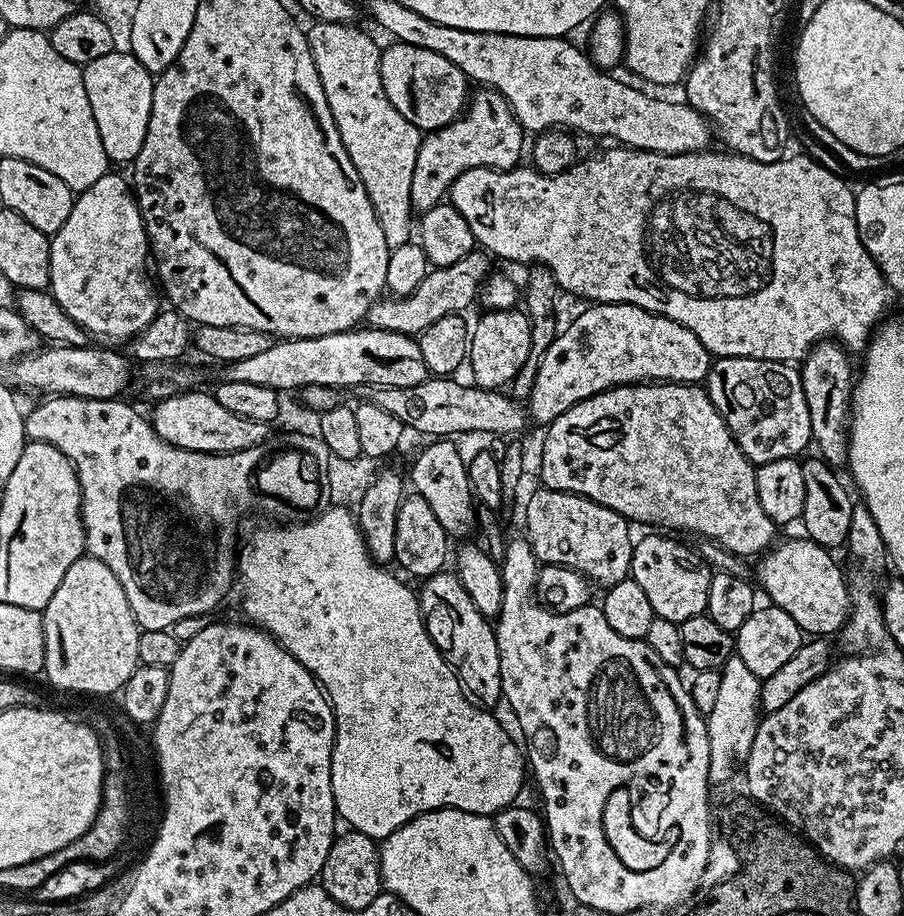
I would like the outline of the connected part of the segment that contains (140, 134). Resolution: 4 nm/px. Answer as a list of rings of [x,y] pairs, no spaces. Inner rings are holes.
[[[114,50],[94,58],[94,62],[83,65],[86,98],[90,98],[90,110],[98,126],[98,138],[102,138],[102,150],[106,150],[113,165],[131,165],[136,159],[142,142],[146,142],[146,126],[150,122],[152,109],[153,73],[138,62],[131,51]]]

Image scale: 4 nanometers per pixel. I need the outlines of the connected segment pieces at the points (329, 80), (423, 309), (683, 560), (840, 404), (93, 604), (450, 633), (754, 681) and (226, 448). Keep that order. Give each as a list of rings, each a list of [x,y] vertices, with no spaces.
[[[316,22],[307,29],[308,45],[314,58],[314,66],[318,70],[318,78],[322,82],[322,90],[326,94],[326,102],[330,106],[330,114],[338,126],[338,134],[342,138],[342,146],[346,146],[346,154],[350,154],[350,162],[354,162],[354,170],[362,178],[368,191],[370,202],[378,214],[378,222],[382,226],[382,234],[386,234],[389,249],[402,246],[414,236],[414,209],[410,198],[410,178],[414,178],[414,162],[418,158],[418,150],[422,133],[415,128],[394,106],[390,106],[390,98],[382,90],[382,74],[380,73],[381,45],[376,45],[355,23],[335,24],[334,22]]]
[[[473,250],[466,258],[448,267],[431,269],[411,295],[386,296],[373,303],[366,317],[367,323],[374,328],[418,336],[439,318],[465,313],[465,309],[477,301],[480,287],[491,273],[489,261],[486,252]]]
[[[671,535],[644,536],[632,546],[632,570],[630,578],[642,586],[646,599],[656,611],[657,617],[675,624],[686,618],[705,615],[710,594],[713,569],[702,559],[695,547],[687,548],[680,540],[671,540]]]
[[[829,338],[812,345],[802,363],[799,365],[802,378],[802,394],[806,394],[806,410],[810,410],[810,430],[812,431],[812,444],[817,448],[819,459],[825,460],[828,467],[840,470],[848,462],[848,441],[850,439],[850,413],[852,410],[852,389],[854,387],[854,368],[849,353],[837,341]]]
[[[83,555],[66,570],[66,578],[58,582],[58,590],[54,590],[54,598],[42,609],[44,617],[44,670],[43,675],[56,688],[64,692],[89,692],[92,696],[104,696],[107,692],[119,693],[130,678],[130,674],[140,664],[138,658],[138,638],[141,627],[136,623],[130,610],[130,602],[126,602],[126,590],[122,590],[122,582],[114,578],[114,570],[98,558]]]
[[[455,571],[436,572],[421,584],[424,585],[418,588],[418,599],[420,614],[424,616],[424,629],[442,658],[456,671],[460,687],[481,705],[499,705],[502,700],[502,678],[493,621],[484,616],[478,606],[474,606],[474,598],[470,598]]]
[[[733,655],[719,669],[718,698],[714,710],[706,717],[710,738],[710,773],[732,772],[736,767],[747,765],[750,746],[754,746],[756,728],[762,719],[760,707],[761,677],[749,670],[742,658]]]
[[[182,391],[176,396],[155,401],[153,408],[156,409],[150,415],[150,423],[158,438],[170,446],[191,452],[241,452],[269,439],[269,425],[254,422],[254,418],[242,418],[242,414],[226,410],[226,406],[222,406],[222,402],[218,402],[211,391],[198,391]]]

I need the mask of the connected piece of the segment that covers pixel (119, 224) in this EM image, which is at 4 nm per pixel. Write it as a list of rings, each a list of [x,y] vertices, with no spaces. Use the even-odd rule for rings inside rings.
[[[108,176],[98,178],[98,182],[94,182],[94,186],[90,186],[86,191],[79,193],[79,195],[73,199],[70,218],[66,218],[66,222],[51,237],[52,251],[50,252],[50,258],[52,259],[52,282],[50,291],[53,298],[62,306],[62,310],[66,310],[66,314],[68,314],[74,322],[81,324],[89,337],[96,338],[96,336],[101,336],[101,338],[104,339],[101,341],[104,342],[116,342],[112,340],[124,340],[124,342],[128,342],[131,341],[132,337],[140,333],[156,316],[158,311],[158,305],[156,305],[157,289],[154,287],[154,280],[149,272],[150,249],[148,247],[148,235],[144,229],[142,214],[140,213],[140,207],[136,204],[133,189],[130,187],[127,179],[112,179],[113,178],[109,178]]]

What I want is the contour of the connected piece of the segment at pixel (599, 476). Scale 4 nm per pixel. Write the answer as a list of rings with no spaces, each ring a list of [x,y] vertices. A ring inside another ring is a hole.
[[[645,382],[642,384],[622,384],[614,388],[607,388],[605,392],[600,392],[596,396],[591,396],[574,406],[570,406],[570,410],[566,410],[558,418],[554,418],[554,422],[547,425],[543,437],[544,449],[542,450],[539,483],[545,488],[590,498],[594,502],[614,510],[629,522],[637,520],[640,524],[657,524],[660,527],[657,529],[660,530],[677,528],[680,532],[693,532],[696,536],[704,536],[700,538],[703,538],[705,541],[719,544],[721,548],[731,552],[733,556],[741,558],[749,558],[748,556],[753,556],[753,558],[759,557],[761,554],[769,551],[777,539],[777,524],[769,518],[766,510],[762,510],[762,502],[758,502],[756,468],[746,458],[746,454],[742,454],[738,442],[734,442],[734,438],[722,418],[722,414],[718,414],[714,402],[710,402],[707,391],[700,384]]]

